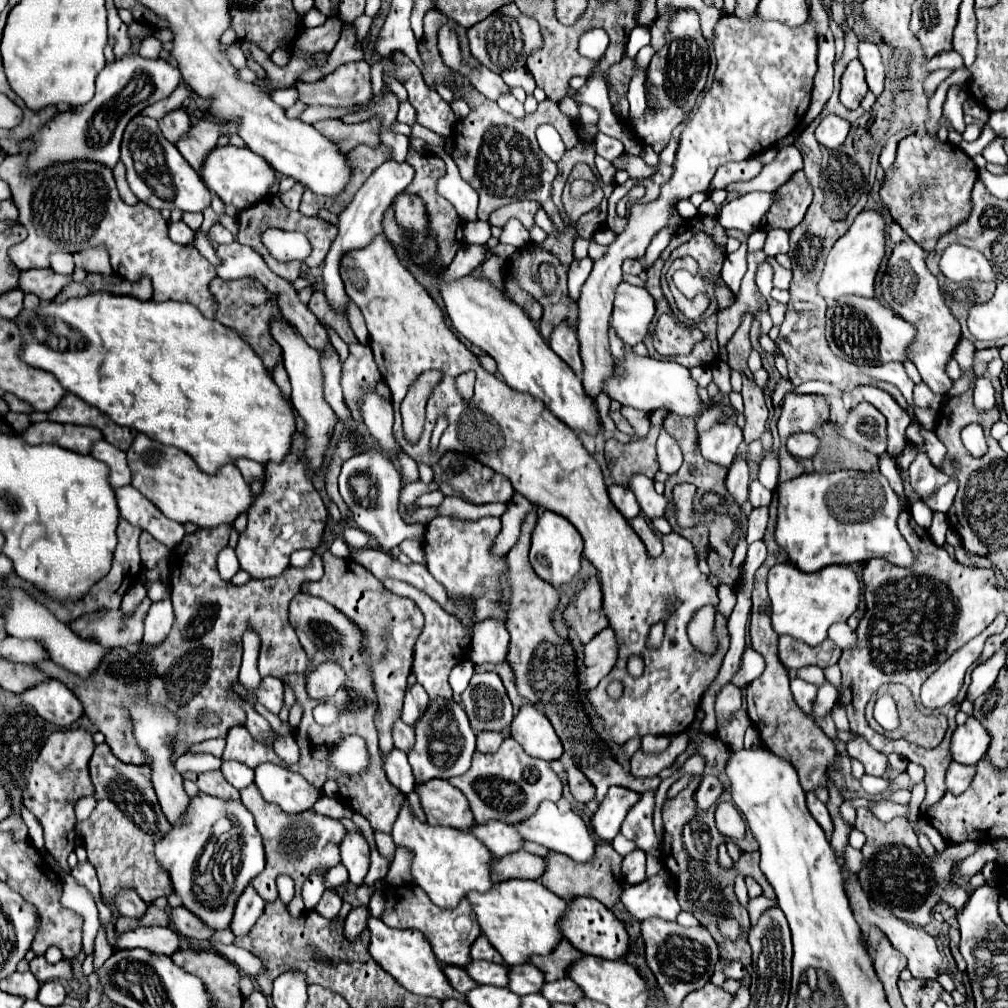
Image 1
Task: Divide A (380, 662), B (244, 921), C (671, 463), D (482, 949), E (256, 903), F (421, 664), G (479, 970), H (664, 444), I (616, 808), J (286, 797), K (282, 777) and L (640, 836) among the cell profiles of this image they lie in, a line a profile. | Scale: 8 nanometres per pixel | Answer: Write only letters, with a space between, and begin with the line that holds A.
A
B E
C H
D
F
G
I
J K
L

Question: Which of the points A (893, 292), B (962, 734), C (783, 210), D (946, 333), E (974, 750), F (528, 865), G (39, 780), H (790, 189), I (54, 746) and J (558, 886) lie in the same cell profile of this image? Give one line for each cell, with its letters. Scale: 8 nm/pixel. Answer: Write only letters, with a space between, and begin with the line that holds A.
A D
B E
C H
F
G I
J

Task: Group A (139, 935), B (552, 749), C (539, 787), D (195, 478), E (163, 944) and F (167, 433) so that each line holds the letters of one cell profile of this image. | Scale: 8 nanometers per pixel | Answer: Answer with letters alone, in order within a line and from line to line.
A E
B
C
D
F

